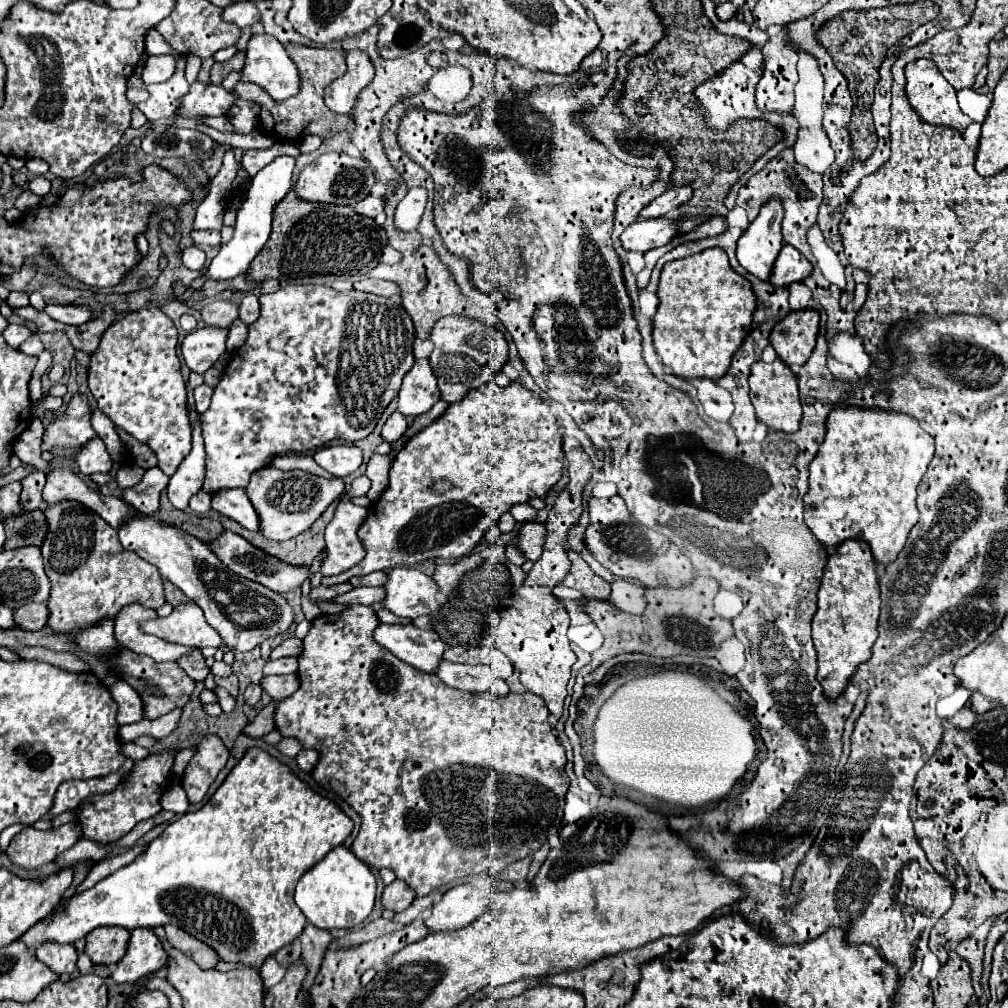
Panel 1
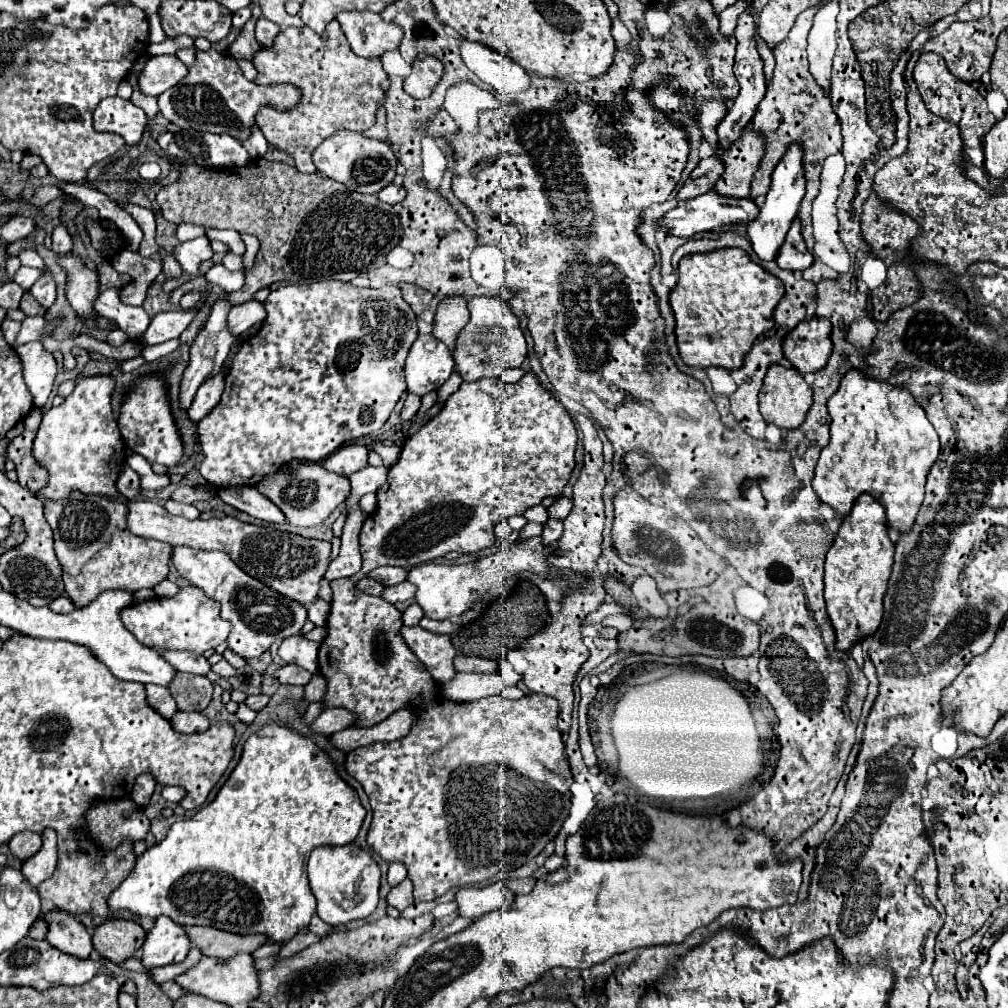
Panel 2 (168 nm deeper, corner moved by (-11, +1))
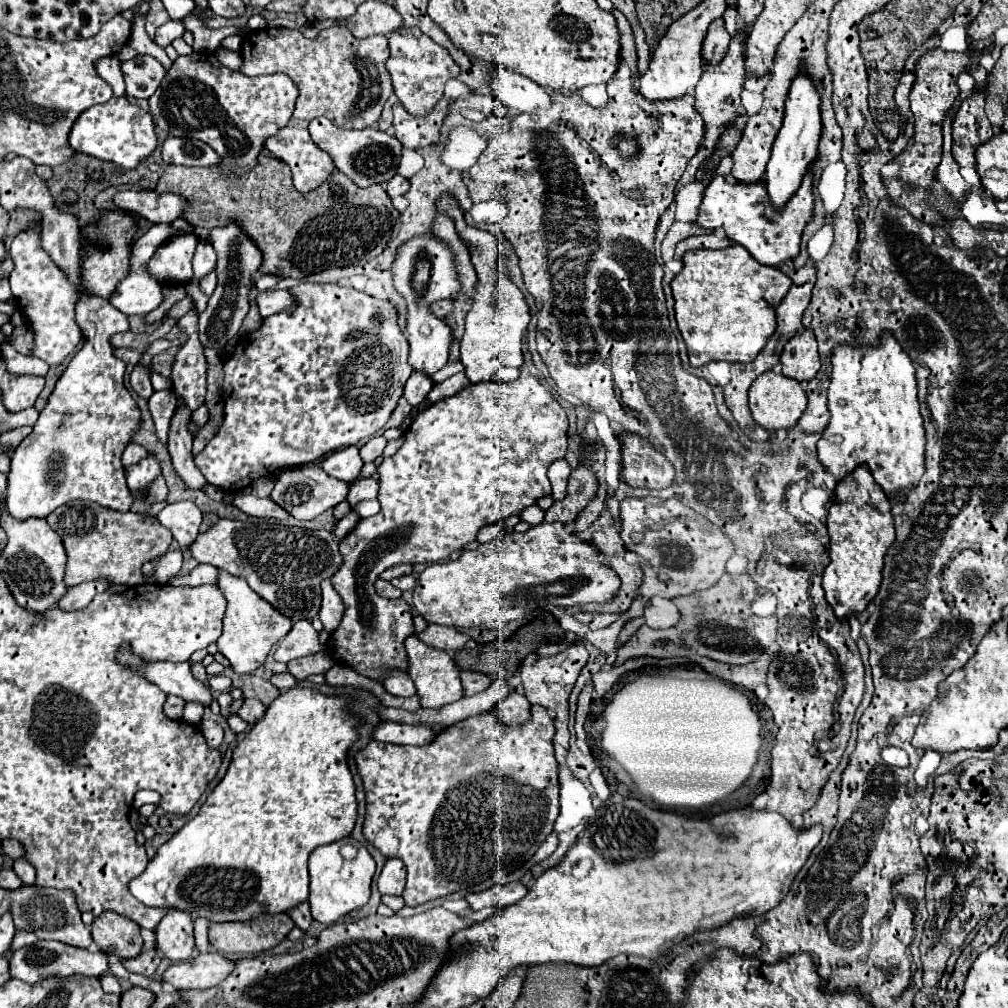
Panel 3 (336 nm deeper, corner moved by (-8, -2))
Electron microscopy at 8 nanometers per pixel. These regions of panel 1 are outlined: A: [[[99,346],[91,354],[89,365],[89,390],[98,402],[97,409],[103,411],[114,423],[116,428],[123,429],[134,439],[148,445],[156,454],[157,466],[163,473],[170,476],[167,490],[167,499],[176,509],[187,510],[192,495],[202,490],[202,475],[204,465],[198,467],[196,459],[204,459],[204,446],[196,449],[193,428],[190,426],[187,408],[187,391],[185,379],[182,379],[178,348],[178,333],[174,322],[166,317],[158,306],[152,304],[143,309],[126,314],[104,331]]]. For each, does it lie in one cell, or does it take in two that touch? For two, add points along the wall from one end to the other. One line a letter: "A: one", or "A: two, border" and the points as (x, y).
A: two, border (192, 435), (189, 452), (179, 462), (170, 476)

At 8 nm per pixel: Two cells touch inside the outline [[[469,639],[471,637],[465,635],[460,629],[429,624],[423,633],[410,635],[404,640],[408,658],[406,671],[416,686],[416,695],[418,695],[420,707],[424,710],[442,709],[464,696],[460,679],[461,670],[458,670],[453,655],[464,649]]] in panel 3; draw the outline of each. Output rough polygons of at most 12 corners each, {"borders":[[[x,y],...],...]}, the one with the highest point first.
{"borders":[[[429,624],[417,637],[451,656],[471,639],[460,629]],[[406,638],[406,671],[421,708],[464,696],[451,654]]]}

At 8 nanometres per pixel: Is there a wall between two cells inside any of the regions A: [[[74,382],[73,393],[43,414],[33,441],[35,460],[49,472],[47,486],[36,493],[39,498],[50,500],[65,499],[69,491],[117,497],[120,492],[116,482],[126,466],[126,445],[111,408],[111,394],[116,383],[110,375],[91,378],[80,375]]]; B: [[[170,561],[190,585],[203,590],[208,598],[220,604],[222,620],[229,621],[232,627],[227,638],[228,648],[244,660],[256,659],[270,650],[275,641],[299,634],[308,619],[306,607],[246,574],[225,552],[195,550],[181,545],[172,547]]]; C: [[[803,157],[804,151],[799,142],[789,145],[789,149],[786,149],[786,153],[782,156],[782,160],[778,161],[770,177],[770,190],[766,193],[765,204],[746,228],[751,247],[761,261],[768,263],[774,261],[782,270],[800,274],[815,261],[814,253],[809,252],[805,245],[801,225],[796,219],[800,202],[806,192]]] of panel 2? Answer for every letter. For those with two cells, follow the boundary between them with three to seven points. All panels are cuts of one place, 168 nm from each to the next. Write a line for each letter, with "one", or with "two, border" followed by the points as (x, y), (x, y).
A: one
B: one
C: two, border (796, 219), (791, 223), (774, 260)

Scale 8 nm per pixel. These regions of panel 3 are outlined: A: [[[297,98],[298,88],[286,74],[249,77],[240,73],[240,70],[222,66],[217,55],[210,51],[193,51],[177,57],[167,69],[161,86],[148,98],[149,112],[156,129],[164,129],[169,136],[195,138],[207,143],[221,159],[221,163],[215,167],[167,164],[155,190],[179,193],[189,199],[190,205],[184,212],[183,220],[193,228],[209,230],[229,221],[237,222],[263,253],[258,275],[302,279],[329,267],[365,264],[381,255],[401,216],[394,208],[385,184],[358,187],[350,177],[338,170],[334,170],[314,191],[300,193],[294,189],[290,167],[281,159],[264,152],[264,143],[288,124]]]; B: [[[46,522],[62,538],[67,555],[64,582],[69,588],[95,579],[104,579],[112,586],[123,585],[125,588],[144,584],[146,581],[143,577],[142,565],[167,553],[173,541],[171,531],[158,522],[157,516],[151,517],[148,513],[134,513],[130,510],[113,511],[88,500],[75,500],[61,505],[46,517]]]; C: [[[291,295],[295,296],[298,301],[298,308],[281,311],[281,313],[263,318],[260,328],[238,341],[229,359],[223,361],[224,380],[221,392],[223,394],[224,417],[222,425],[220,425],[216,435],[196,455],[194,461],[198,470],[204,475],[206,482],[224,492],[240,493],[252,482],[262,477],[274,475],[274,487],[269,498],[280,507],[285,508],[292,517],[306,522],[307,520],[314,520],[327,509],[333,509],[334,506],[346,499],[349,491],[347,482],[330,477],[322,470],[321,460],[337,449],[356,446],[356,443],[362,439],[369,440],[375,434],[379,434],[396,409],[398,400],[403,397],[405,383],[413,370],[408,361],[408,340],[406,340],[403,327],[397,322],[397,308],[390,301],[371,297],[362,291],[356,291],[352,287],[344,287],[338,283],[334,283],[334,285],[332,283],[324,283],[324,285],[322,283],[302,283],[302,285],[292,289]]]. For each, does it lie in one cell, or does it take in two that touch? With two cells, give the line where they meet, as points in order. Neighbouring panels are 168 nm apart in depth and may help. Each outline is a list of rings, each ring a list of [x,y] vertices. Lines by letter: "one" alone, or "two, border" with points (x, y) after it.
A: two, border (264, 152), (248, 171), (240, 174), (225, 174), (216, 166)
B: one
C: two, border (319, 463), (309, 463), (300, 467), (281, 469), (274, 475)

